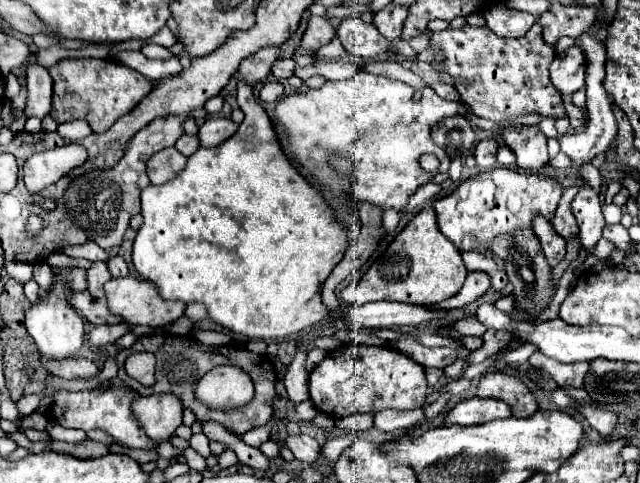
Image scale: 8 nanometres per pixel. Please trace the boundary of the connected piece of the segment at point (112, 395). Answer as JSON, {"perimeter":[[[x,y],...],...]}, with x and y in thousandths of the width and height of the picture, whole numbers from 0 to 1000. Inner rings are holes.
{"perimeter":[[[178,801],[178,805],[166,805],[166,810],[125,810],[125,814],[84,814],[84,834],[78,839],[78,867],[84,863],[84,872],[97,884],[106,888],[128,888],[128,892],[144,892],[144,888],[156,888],[166,892],[169,901],[175,901],[181,909],[184,921],[200,925],[200,930],[241,930],[247,917],[238,917],[238,909],[231,909],[225,901],[225,892],[219,892],[219,880],[206,867],[206,851],[200,843],[200,834],[213,826],[213,814],[197,810],[194,801]]]}

